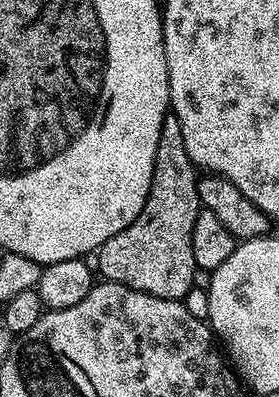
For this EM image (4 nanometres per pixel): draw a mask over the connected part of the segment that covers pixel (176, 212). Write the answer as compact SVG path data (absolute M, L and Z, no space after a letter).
M172 114L166 115L160 130L160 142L156 142L156 158L152 170L152 182L148 190L148 198L144 202L141 214L120 234L112 234L108 242L98 249L99 268L111 284L126 284L132 290L152 294L165 300L185 301L186 295L194 287L194 259L192 258L192 226L196 226L196 218L200 211L198 199L199 173L194 163L184 150L184 134L180 134L180 122Z

